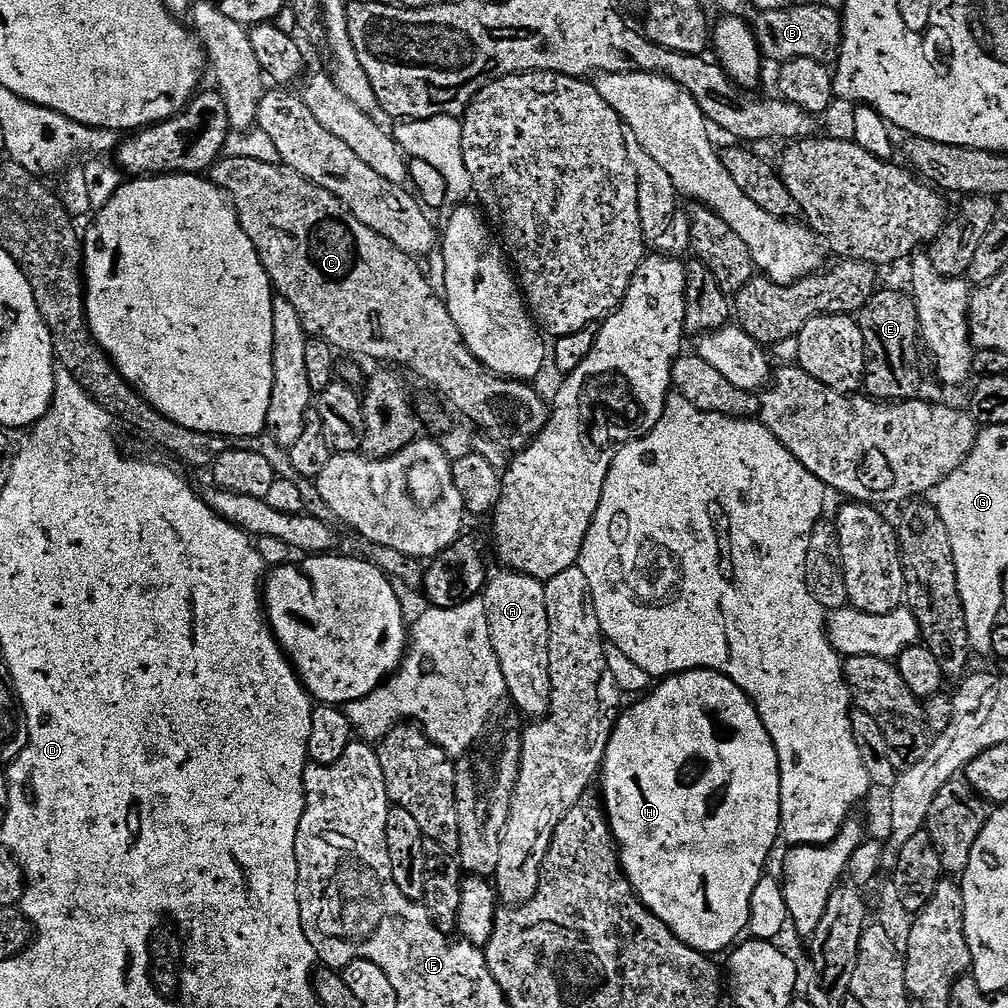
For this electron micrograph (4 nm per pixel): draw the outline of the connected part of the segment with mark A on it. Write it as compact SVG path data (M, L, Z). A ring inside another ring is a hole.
M511 570L494 571L487 577L482 591L482 599L486 606L486 614L490 622L492 645L496 651L498 662L502 666L502 678L508 687L508 696L528 718L543 718L548 715L552 705L552 683L550 682L550 622L546 614L546 594L544 584L528 576L525 572Z

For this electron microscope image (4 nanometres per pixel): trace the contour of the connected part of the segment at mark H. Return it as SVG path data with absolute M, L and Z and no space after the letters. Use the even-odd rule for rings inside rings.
M695 668L693 672L677 672L675 676L665 676L660 684L647 694L641 695L633 708L625 707L619 713L616 727L604 751L604 762L598 773L598 784L604 787L602 803L608 813L608 825L612 828L612 838L620 853L620 865L624 868L630 886L636 897L659 918L686 946L705 954L723 953L731 949L745 935L748 919L751 917L751 894L762 875L760 864L768 860L776 839L781 839L780 831L780 767L774 742L762 726L762 718L753 706L752 699L742 691L730 677L714 672L710 668Z

